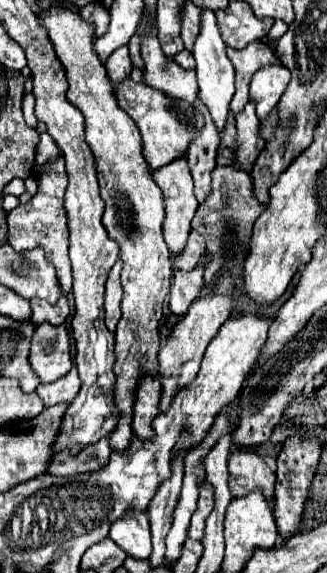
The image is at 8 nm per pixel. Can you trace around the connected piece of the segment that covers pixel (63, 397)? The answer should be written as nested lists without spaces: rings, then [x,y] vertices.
[[[72,367],[70,373],[66,373],[58,381],[40,383],[36,389],[46,407],[52,407],[56,403],[70,403],[78,395],[78,391],[80,391],[80,379],[76,367]]]

